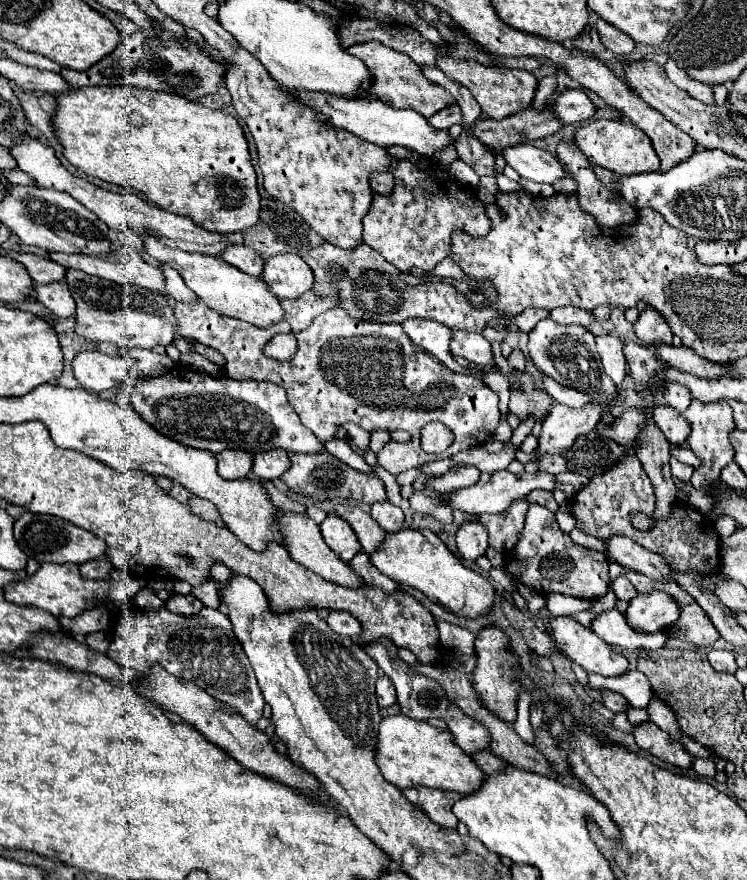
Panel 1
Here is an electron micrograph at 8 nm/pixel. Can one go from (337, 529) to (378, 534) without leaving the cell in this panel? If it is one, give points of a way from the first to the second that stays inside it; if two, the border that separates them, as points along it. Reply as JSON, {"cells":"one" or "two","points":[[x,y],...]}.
{"cells":"two","points":[[333,514],[339,516],[341,519],[344,519],[352,527],[352,530],[356,533],[357,539],[360,541],[363,551]]}

